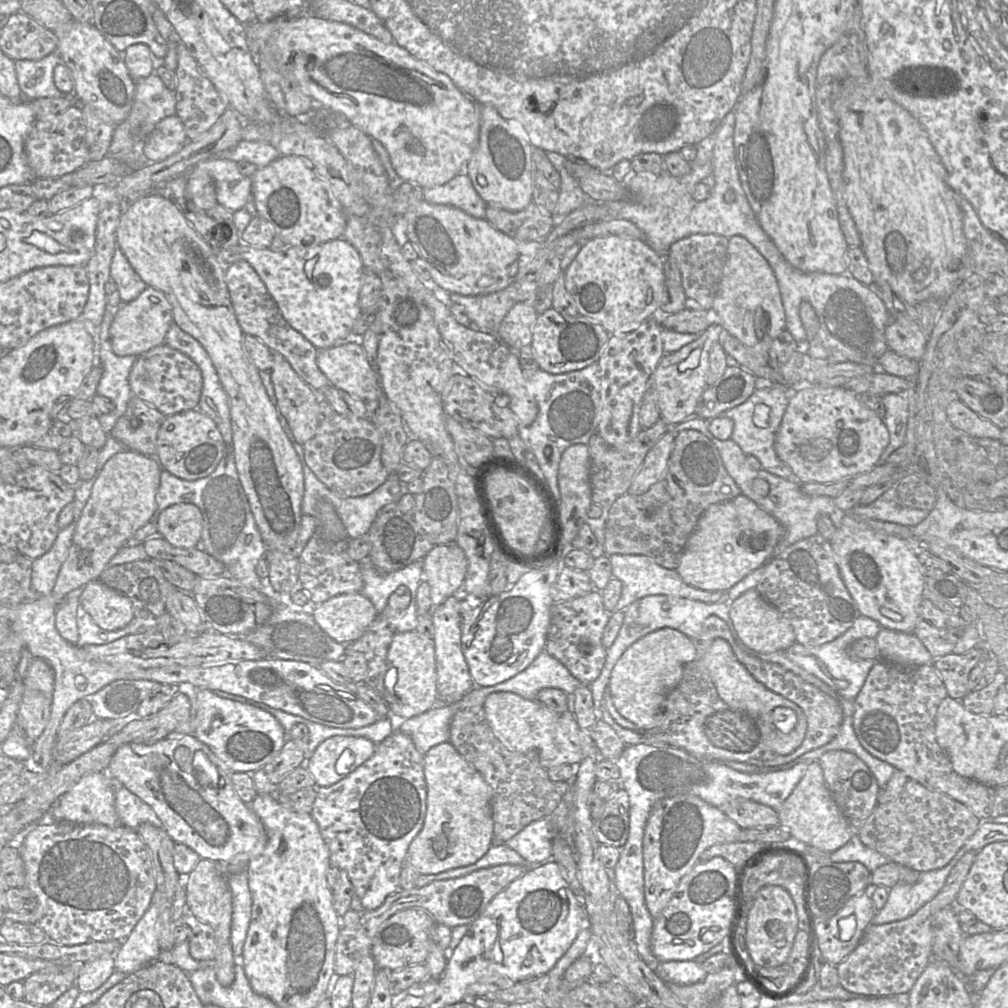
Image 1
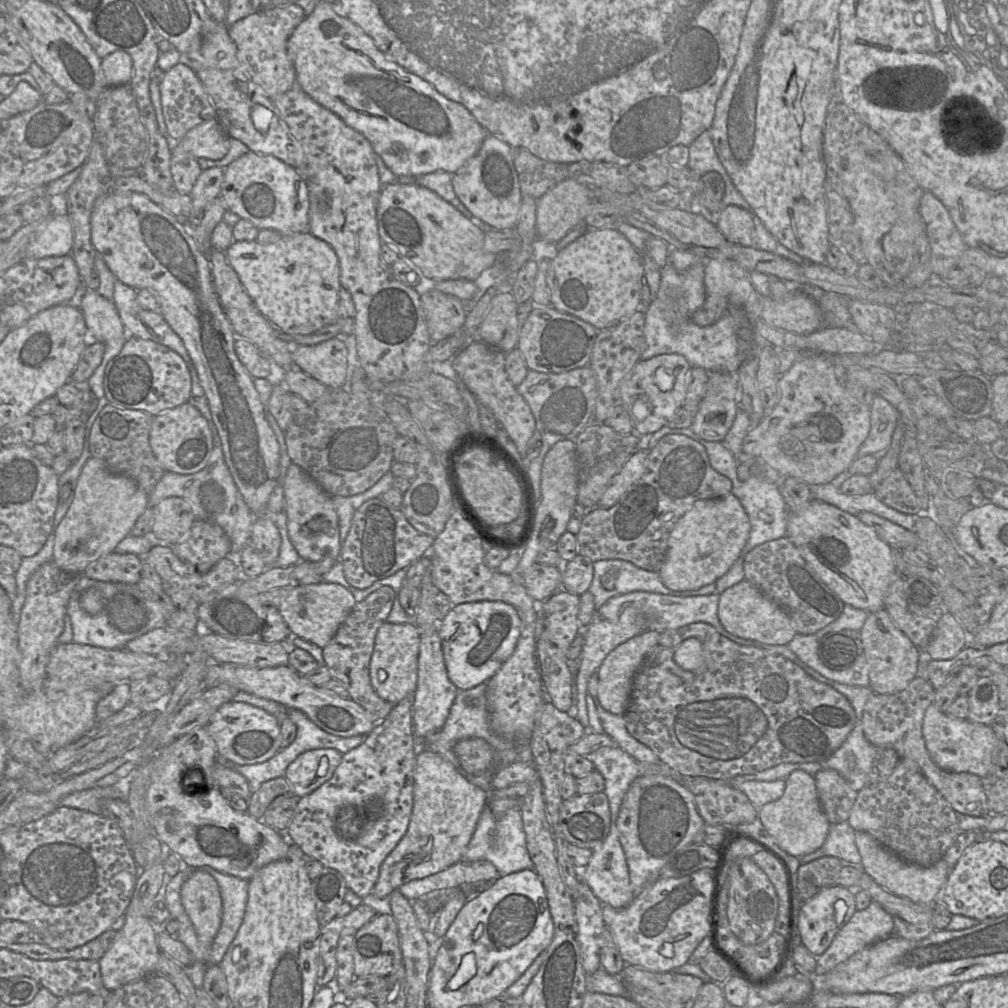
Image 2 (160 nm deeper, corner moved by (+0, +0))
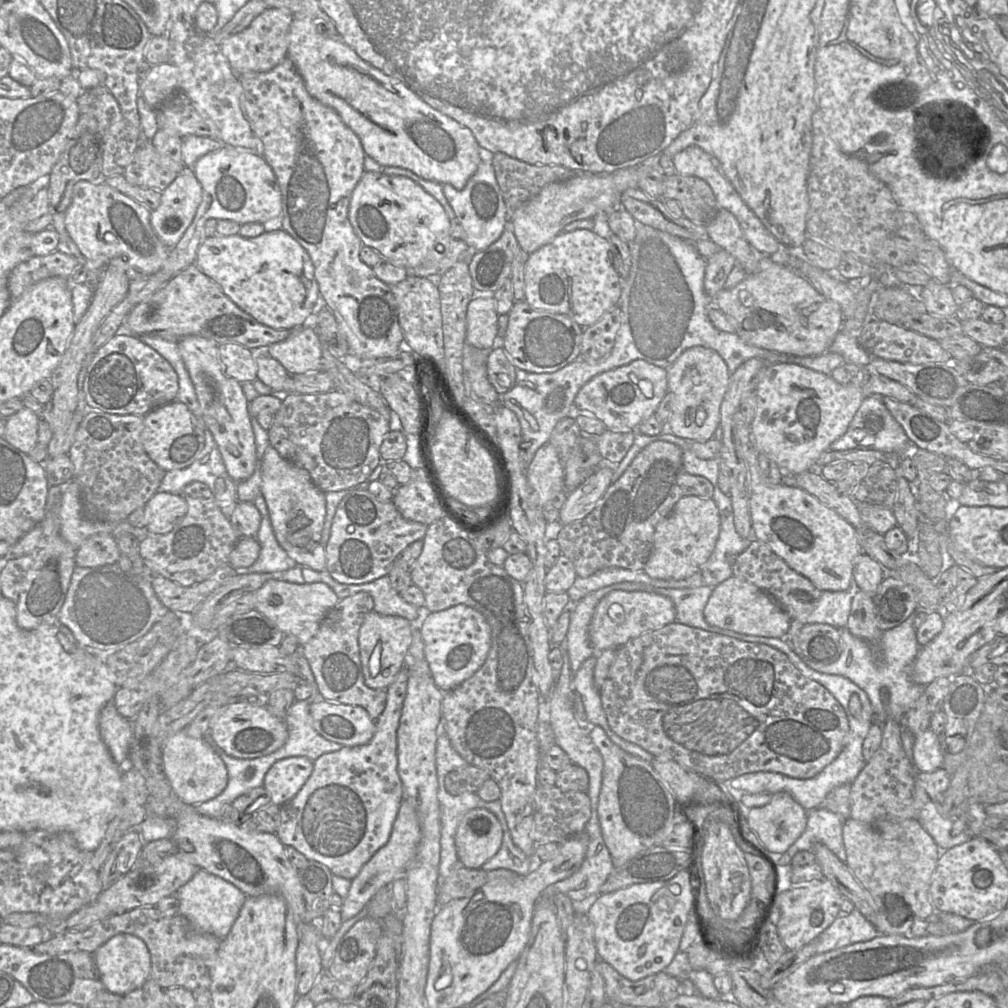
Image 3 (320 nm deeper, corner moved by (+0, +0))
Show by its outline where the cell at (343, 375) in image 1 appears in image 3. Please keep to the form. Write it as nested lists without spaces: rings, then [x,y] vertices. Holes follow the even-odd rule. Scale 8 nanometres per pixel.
[[[314,325],[293,329],[285,340],[268,346],[269,356],[280,362],[290,375],[321,370],[322,350]]]

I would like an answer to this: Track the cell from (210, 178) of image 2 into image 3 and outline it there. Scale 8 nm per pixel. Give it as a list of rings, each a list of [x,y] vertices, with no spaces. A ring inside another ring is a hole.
[[[185,167],[161,192],[160,205],[151,211],[151,225],[160,241],[173,248],[192,223],[202,201],[202,186],[193,167]]]

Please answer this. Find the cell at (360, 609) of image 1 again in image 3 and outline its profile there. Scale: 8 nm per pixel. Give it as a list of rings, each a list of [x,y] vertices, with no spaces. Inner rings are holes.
[[[269,579],[254,594],[255,610],[271,620],[284,634],[294,636],[301,646],[317,633],[322,620],[340,600],[323,582],[296,584]]]

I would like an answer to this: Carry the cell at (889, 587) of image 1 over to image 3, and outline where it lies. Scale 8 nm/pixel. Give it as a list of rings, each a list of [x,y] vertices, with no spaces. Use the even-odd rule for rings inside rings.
[[[734,424],[732,438],[736,454],[743,458],[750,474],[752,493],[749,508],[754,539],[766,543],[819,590],[846,591],[851,588],[854,585],[854,560],[864,553],[856,528],[802,488],[765,482],[759,469],[759,451],[750,424]]]

